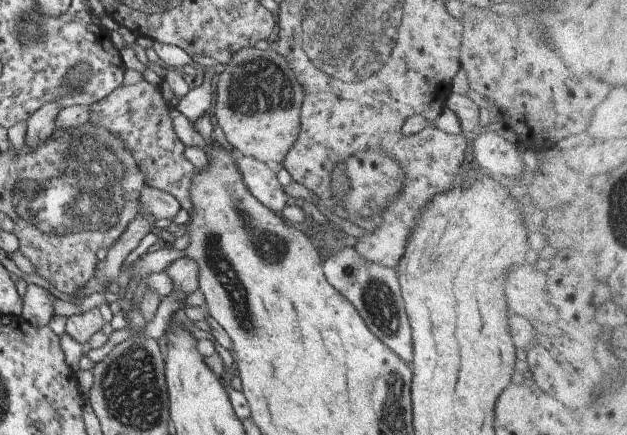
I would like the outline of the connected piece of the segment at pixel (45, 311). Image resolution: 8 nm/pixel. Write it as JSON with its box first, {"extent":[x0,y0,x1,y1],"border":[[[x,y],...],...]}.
{"extent":[20,284,55,326],"border":[[[27,284],[22,296],[22,312],[20,317],[31,326],[47,326],[53,317],[53,301],[55,297],[49,291],[35,285]]]}

